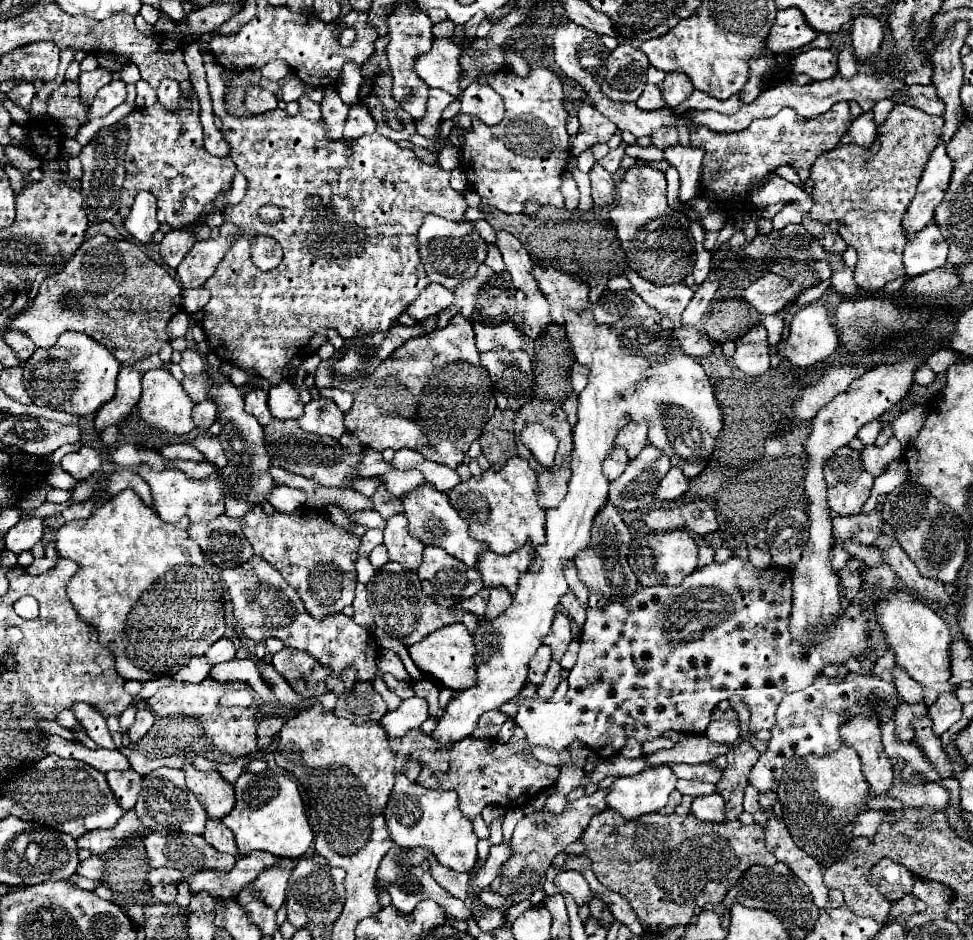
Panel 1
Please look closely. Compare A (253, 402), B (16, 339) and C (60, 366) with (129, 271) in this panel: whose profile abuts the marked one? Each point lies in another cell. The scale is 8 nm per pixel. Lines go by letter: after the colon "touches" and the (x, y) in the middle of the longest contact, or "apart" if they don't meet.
A: apart
B: touches (25, 333)
C: touches (89, 337)

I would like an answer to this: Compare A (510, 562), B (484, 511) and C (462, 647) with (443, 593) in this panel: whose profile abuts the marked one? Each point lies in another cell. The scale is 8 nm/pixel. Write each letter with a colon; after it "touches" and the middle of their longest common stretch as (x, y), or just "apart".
A: touches (481, 576)
B: apart
C: apart

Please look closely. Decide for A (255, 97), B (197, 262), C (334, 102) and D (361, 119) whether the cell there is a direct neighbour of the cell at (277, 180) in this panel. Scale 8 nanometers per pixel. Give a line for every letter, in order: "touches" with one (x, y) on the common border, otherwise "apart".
A: touches (262, 113)
B: touches (226, 251)
C: touches (325, 128)
D: touches (358, 137)

